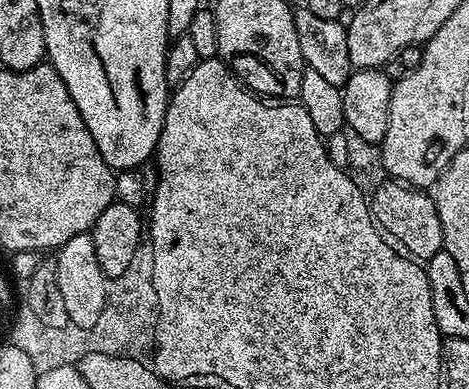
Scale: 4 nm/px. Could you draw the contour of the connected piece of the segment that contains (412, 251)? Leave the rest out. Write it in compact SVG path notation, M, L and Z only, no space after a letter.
M388 179L374 192L370 208L377 226L407 256L421 263L427 263L436 252L444 247L442 223L438 219L438 207L434 203L431 192L414 189L411 185Z

